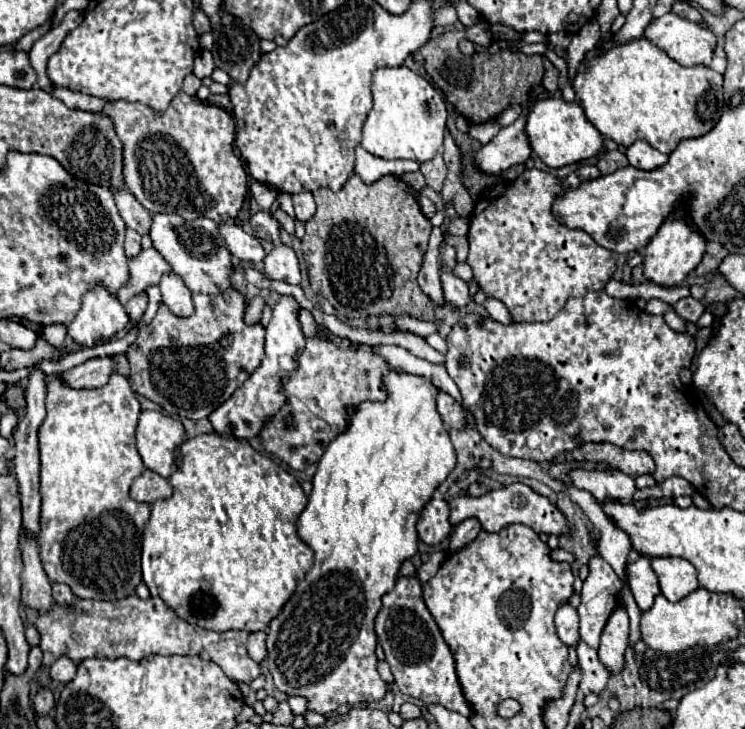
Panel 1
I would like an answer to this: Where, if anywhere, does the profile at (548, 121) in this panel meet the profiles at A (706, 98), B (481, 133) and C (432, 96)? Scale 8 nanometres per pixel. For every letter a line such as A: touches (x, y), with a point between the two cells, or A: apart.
A: touches (589, 120)
B: apart
C: apart

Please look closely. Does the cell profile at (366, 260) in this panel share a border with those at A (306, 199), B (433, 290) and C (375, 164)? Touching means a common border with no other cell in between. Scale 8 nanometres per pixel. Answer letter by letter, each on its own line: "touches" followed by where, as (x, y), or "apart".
A: touches (315, 208)
B: touches (419, 270)
C: touches (376, 180)

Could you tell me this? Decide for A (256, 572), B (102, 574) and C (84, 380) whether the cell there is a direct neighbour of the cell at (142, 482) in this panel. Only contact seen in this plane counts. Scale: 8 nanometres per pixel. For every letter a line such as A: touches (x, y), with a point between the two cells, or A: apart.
A: touches (171, 493)
B: touches (130, 488)
C: apart

